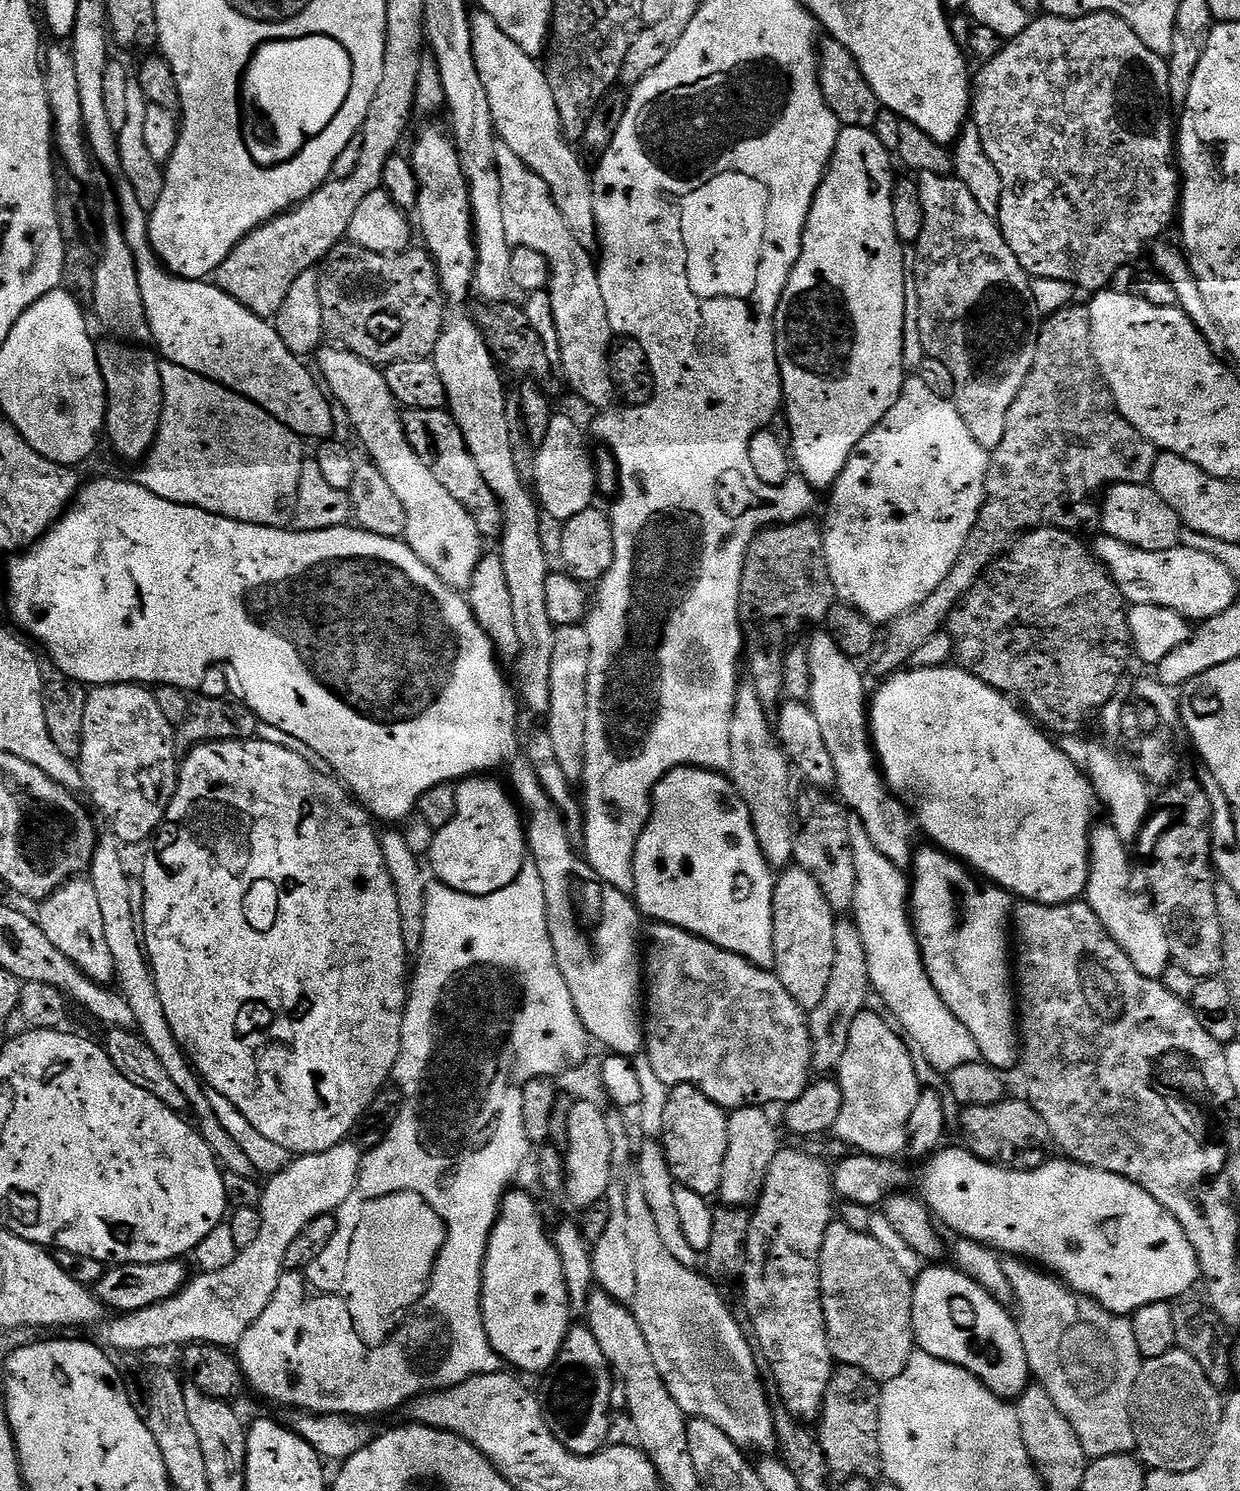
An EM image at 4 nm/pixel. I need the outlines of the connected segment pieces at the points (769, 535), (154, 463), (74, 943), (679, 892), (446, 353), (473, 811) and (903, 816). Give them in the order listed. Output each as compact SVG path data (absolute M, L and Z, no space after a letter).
M797 518L792 521L791 524L777 524L770 528L765 528L764 531L759 532L756 536L750 550L747 553L746 562L744 563L744 574L742 576L742 590L740 591L740 626L744 633L744 643L746 645L746 664L748 664L752 670L752 676L750 676L751 683L756 686L756 693L761 702L764 703L765 708L772 710L777 707L785 699L784 688L784 663L785 656L788 655L791 641L799 634L804 628L804 623L807 620L820 620L820 622L827 621L830 610L836 607L838 603L838 597L834 590L834 582L830 578L830 570L828 569L828 563L826 562L826 550L824 549L824 533L821 525L815 524L815 519L812 518Z
M161 363L164 409L156 441L143 461L138 482L158 498L189 504L243 524L288 528L296 519L298 478L306 453L301 437L256 404L177 364Z
M91 879L69 880L54 895L39 905L38 923L43 934L78 968L98 985L111 985L116 978L114 954L106 942L105 923L98 906L98 894L94 894Z
M685 766L676 768L673 772L668 772L656 783L656 789L652 791L652 815L648 817L648 825L644 828L640 841L636 844L635 882L634 903L647 919L649 916L649 921L669 924L675 928L693 932L695 936L700 936L703 940L709 940L710 943L722 950L738 954L752 964L758 965L759 968L775 969L774 892L777 877L774 875L772 865L764 857L764 851L758 840L750 810L744 799L740 797L740 793L737 792L735 784L727 775L714 772L711 768L689 768Z
M449 315L444 322L444 330L440 333L440 338L436 343L434 353L434 363L438 374L442 374L442 386L446 397L447 411L456 419L456 425L462 430L462 434L466 438L466 446L470 450L470 454L474 454L474 462L478 462L478 470L482 470L482 478L486 478L486 486L490 486L490 490L494 490L494 494L500 499L500 505L504 511L504 535L502 537L502 545L504 549L498 552L500 561L502 562L502 570L506 570L506 582L510 582L510 602L514 605L514 628L518 630L518 642L520 643L520 654L518 657L518 665L520 664L520 688L518 684L518 696L524 704L532 712L537 712L540 718L547 717L550 710L550 666L554 666L554 638L556 637L557 625L552 623L550 614L547 610L546 602L546 584L550 575L550 567L548 568L548 556L544 553L544 536L540 533L540 516L542 517L542 509L538 503L537 497L533 495L524 485L524 480L520 477L520 468L516 465L516 448L512 445L512 424L508 421L508 396L504 393L504 380L500 377L501 369L496 363L496 358L488 349L488 341L484 338L481 325L476 324L468 316L452 316Z
M492 778L459 781L454 818L437 831L426 857L430 868L432 863L439 883L471 896L489 896L510 886L524 871L524 856L526 860L530 852L526 820L523 815L520 817L521 809L513 793L509 789L508 793L498 781L488 779Z
M824 630L816 633L810 642L807 642L806 649L811 670L812 692L808 704L818 720L824 742L826 742L826 748L828 748L834 762L834 768L837 772L836 788L839 789L838 792L841 796L839 796L839 799L858 820L860 818L867 832L865 835L869 843L891 861L896 868L909 869L915 859L916 845L914 846L914 840L916 832L918 836L918 830L908 806L892 794L883 773L880 771L871 735L870 696L869 693L866 694L866 684L859 668L856 666L857 661L846 655L834 642L831 633Z

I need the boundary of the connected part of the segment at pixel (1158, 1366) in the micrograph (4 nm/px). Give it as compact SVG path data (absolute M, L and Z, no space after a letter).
M1173 1350L1147 1361L1138 1388L1138 1452L1143 1463L1162 1472L1189 1472L1200 1467L1218 1443L1224 1406L1221 1389L1214 1387L1190 1353Z

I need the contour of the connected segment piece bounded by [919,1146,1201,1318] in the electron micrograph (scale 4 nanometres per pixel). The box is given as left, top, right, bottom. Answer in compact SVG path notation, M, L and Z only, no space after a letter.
M967 1147L948 1148L936 1152L924 1165L924 1173L920 1176L920 1192L929 1212L945 1229L957 1232L957 1237L965 1240L974 1240L979 1244L987 1245L1000 1254L1007 1254L1012 1258L1019 1258L1025 1262L1031 1262L1041 1269L1047 1270L1053 1276L1059 1278L1069 1288L1075 1292L1080 1292L1083 1296L1091 1296L1097 1300L1108 1312L1114 1312L1117 1316L1125 1318L1131 1317L1140 1308L1145 1308L1151 1304L1162 1304L1165 1302L1176 1302L1179 1296L1184 1296L1192 1287L1196 1280L1201 1279L1200 1263L1196 1257L1194 1246L1188 1241L1188 1236L1182 1230L1175 1218L1165 1210L1146 1190L1142 1190L1134 1182L1130 1182L1126 1177L1118 1174L1103 1172L1097 1168L1092 1168L1089 1164L1078 1164L1075 1160L1059 1158L1051 1159L1038 1168L1021 1170L1018 1168L1002 1168L999 1164L991 1164L982 1158L978 1158L973 1152L969 1152Z

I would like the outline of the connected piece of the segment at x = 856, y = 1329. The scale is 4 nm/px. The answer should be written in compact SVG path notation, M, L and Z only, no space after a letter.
M842 1222L833 1223L820 1260L820 1289L824 1297L824 1320L828 1323L828 1336L835 1359L841 1365L860 1368L877 1382L903 1376L917 1347L916 1333L912 1331L914 1284L881 1242L867 1231L850 1230Z

